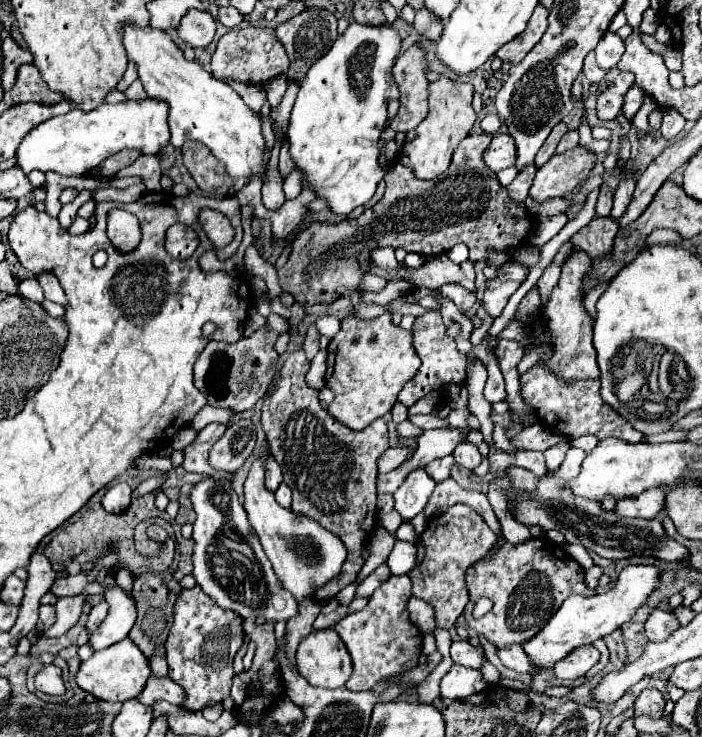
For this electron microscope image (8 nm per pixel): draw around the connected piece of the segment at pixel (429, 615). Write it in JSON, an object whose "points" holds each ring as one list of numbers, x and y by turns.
{"points":[[411,597,407,601,407,611,409,619,423,631,423,633,433,633,435,631,435,621,433,621,433,607,417,597]]}

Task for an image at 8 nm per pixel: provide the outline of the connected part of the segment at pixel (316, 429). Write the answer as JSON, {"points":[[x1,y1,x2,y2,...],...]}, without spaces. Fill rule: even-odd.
{"points":[[303,351,289,355,283,363,281,375,275,381,273,393,263,403,261,423,267,433,269,451,283,469,283,481,295,485,293,505,295,513,313,517,325,529,337,533,349,549,343,571,317,591,317,601,335,597,345,585,353,583,363,567,361,547,375,527,375,495,377,495,377,459,389,449,387,425,383,419,373,421,363,431,351,431,335,421,319,403,319,391,305,383,309,361]]}

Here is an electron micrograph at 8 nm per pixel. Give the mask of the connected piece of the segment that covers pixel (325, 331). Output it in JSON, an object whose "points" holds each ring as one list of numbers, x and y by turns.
{"points":[[325,315,325,317,317,317,315,321,317,329,321,335,327,335,327,337,333,337,337,331,339,331,339,319,333,317,333,315]]}

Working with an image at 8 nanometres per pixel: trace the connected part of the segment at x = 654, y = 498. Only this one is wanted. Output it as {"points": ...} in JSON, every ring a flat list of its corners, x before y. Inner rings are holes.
{"points":[[649,489,647,493,641,493,639,497,619,499,619,503,615,505,615,513,619,517,655,519,659,511,663,509,663,501,665,501,665,489]]}

